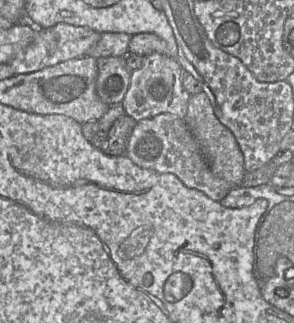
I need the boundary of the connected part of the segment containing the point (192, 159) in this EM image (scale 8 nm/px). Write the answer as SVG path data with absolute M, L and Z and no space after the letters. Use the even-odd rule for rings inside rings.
M159 114L138 121L129 139L126 155L142 168L176 175L187 187L197 189L215 201L221 201L232 189L212 172L185 120L172 114Z

